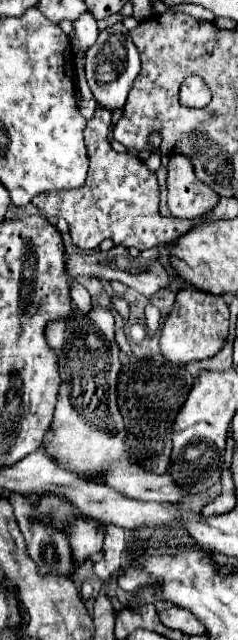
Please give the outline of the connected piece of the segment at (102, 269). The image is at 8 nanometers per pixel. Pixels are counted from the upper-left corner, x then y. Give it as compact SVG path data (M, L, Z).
M115 246L109 252L67 252L65 254L65 270L71 278L77 276L87 276L87 278L97 278L97 280L107 280L107 282L121 282L129 288L135 288L137 292L145 294L147 298L153 296L157 290L165 288L169 282L169 276L165 272L165 268L157 262L157 260L143 260L141 256L133 258L127 248L123 246Z

